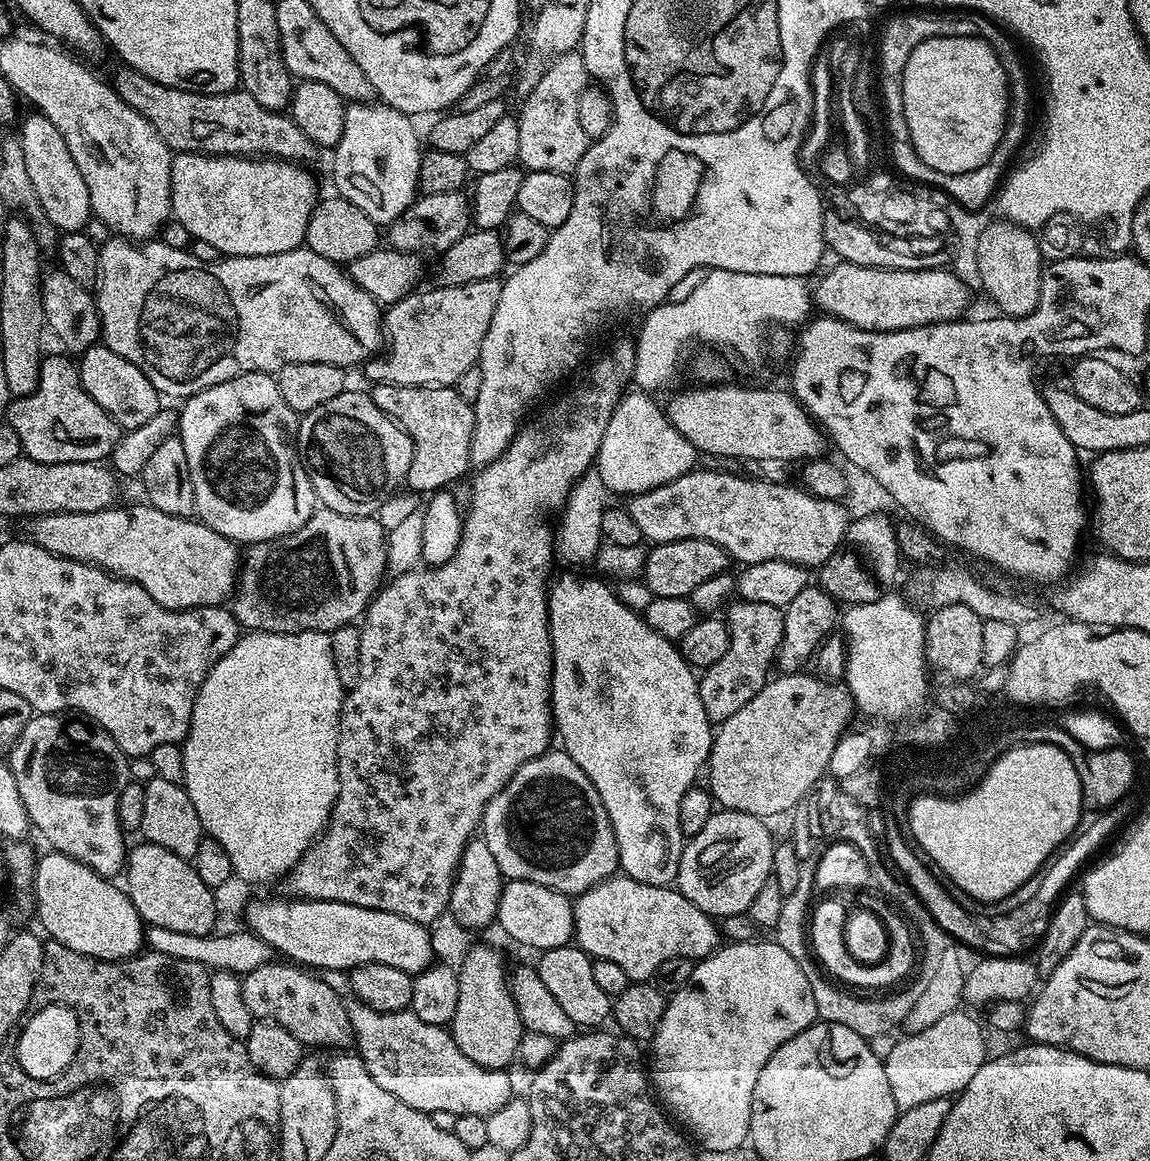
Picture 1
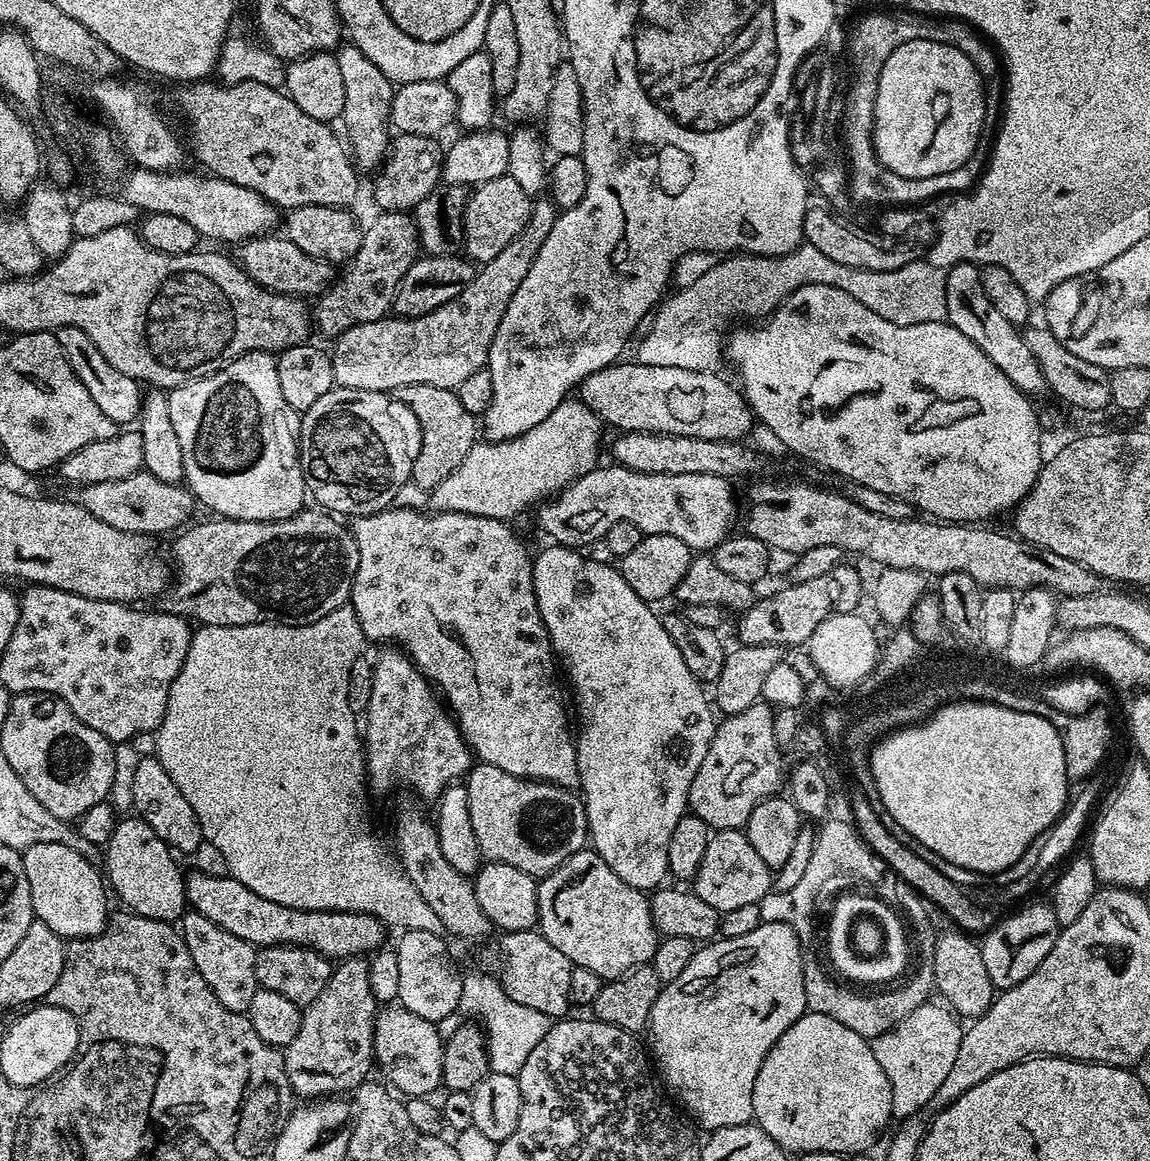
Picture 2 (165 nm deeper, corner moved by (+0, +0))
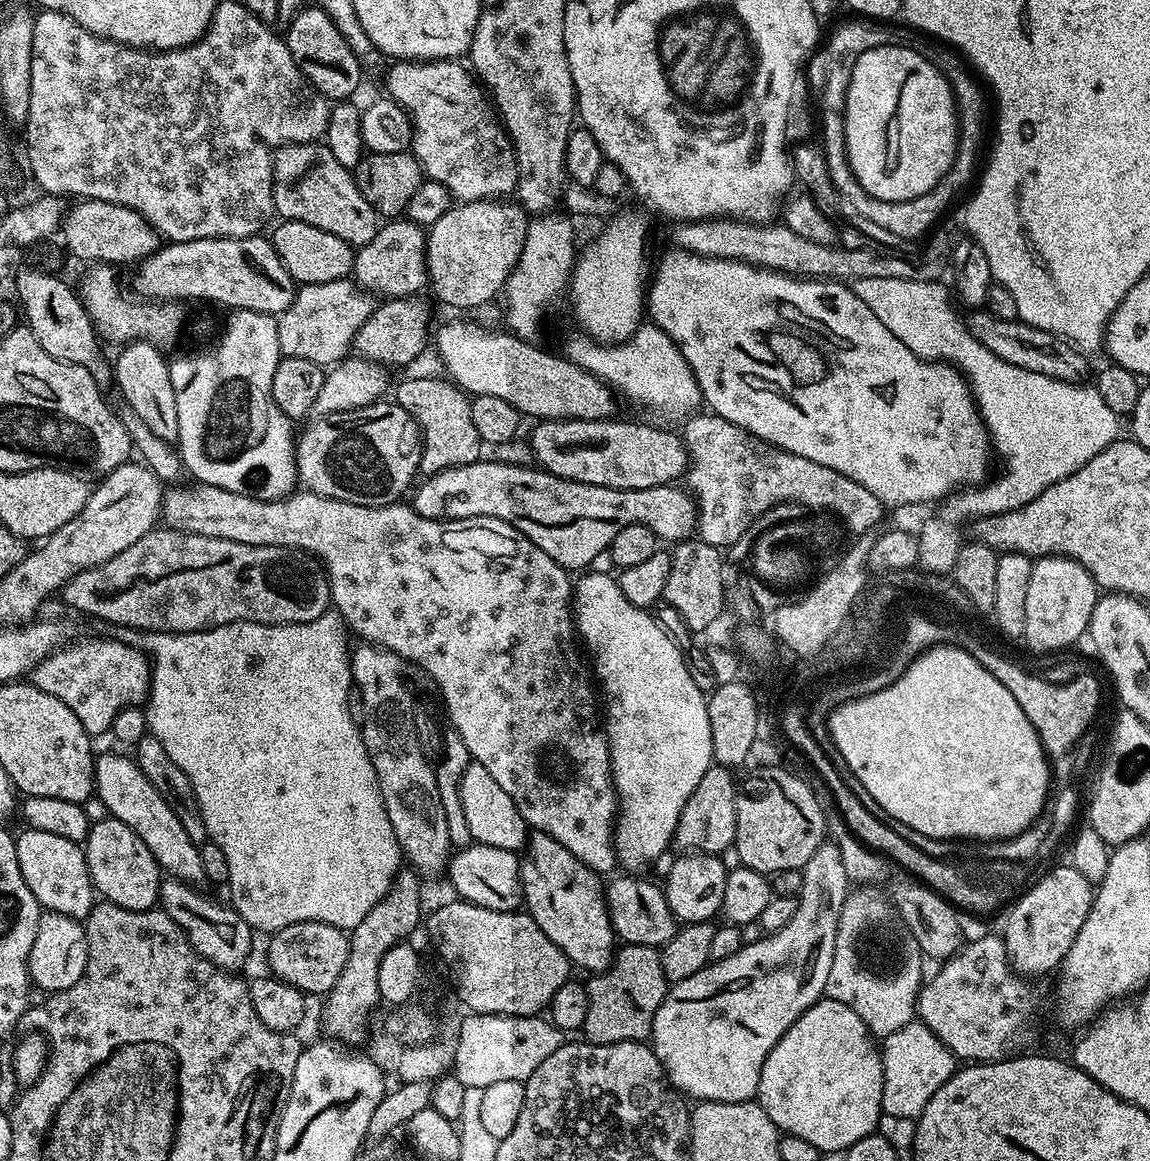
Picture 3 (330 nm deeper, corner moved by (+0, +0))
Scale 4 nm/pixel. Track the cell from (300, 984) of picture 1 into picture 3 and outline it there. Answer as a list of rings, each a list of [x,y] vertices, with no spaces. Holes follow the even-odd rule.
[[[294,922],[271,933],[268,940],[268,964],[271,975],[285,980],[305,994],[326,994],[338,980],[346,964],[349,933],[326,922]]]

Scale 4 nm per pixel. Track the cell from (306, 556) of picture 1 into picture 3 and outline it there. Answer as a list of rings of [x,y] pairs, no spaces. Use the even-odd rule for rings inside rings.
[[[157,526],[122,554],[114,554],[93,568],[81,568],[62,589],[62,597],[76,612],[101,616],[112,624],[146,632],[201,632],[239,620],[259,624],[305,624],[330,608],[328,579],[313,557],[282,546],[246,546],[226,538],[206,538],[202,534],[180,532]]]

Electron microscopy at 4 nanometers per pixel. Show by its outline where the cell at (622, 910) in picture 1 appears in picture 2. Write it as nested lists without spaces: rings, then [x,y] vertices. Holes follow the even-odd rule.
[[[585,850],[566,858],[552,875],[545,876],[537,883],[538,890],[538,931],[550,942],[550,946],[562,950],[573,966],[594,970],[604,981],[619,980],[633,968],[647,965],[654,958],[658,933],[652,924],[652,905],[641,889],[630,886],[602,862],[595,850]]]

